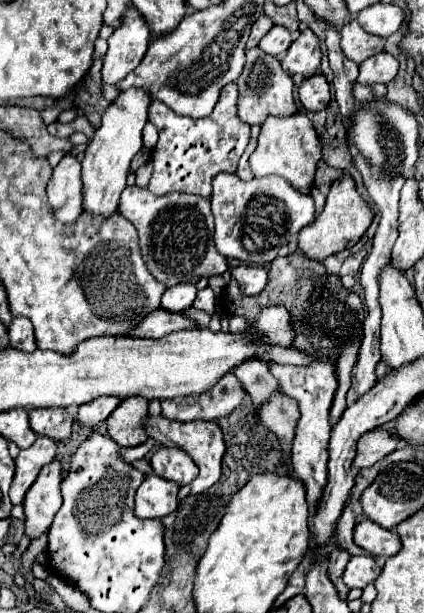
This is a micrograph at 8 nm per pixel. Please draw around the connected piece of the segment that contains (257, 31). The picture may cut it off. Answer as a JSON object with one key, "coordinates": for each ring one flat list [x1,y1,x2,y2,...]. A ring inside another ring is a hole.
{"coordinates":[[260,16,260,18,254,22,254,26,252,26,252,32,250,32,250,38,248,38,248,42,246,42,246,48,258,46,258,42,262,40,262,36,268,34,268,30,270,30,272,26,274,26,274,24,272,24,272,20,270,20,268,16]]}

